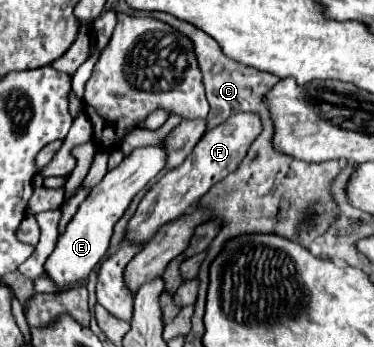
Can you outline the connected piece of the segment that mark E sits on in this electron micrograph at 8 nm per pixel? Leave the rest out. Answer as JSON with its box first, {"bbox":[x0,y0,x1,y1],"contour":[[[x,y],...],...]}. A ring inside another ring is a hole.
{"bbox":[44,139,166,285],"contour":[[[162,139],[156,145],[134,149],[130,155],[124,157],[124,161],[116,169],[108,171],[104,175],[104,179],[96,187],[92,187],[90,195],[86,197],[86,201],[80,205],[80,209],[68,223],[64,235],[58,237],[56,249],[52,251],[52,255],[48,257],[46,265],[44,265],[48,277],[62,285],[70,285],[80,279],[86,279],[92,273],[94,265],[98,261],[102,261],[102,257],[106,255],[110,237],[112,237],[112,229],[118,223],[118,219],[124,215],[128,205],[132,203],[134,195],[140,189],[144,189],[148,185],[148,181],[154,179],[164,169],[164,165],[166,165],[166,147],[164,147],[164,139]]]}

